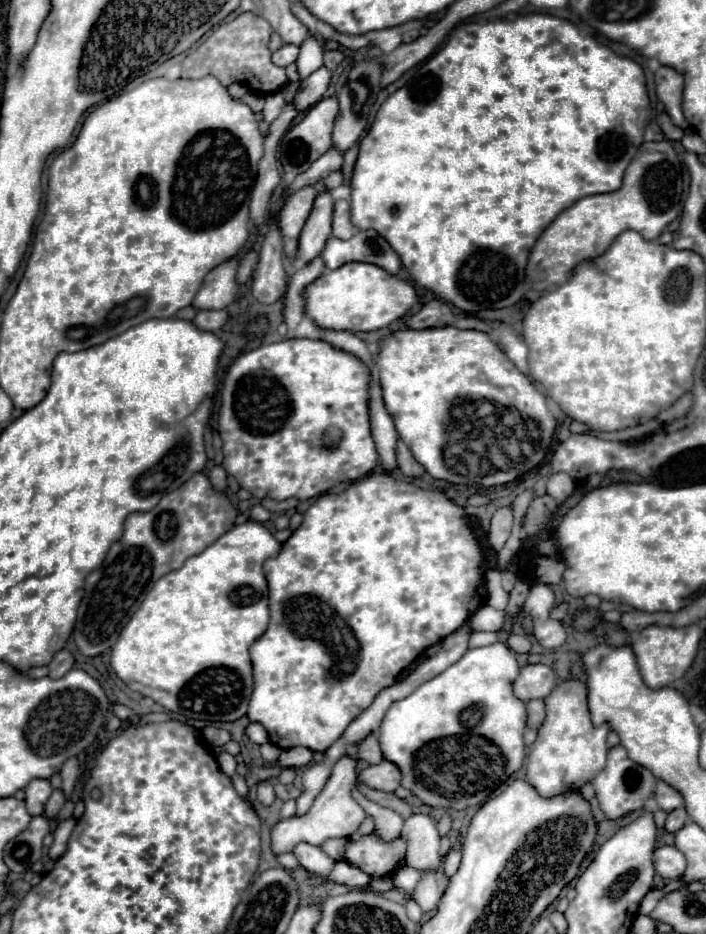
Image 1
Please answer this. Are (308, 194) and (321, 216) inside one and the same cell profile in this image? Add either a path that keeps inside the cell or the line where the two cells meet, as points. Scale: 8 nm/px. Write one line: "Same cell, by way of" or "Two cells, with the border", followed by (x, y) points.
Two cells, with the border (297, 261), (299, 238), (312, 212), (319, 189)

